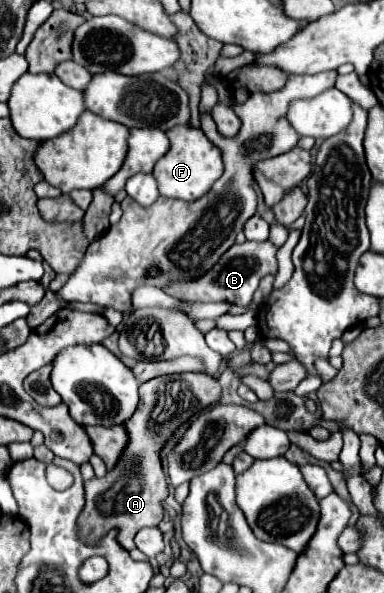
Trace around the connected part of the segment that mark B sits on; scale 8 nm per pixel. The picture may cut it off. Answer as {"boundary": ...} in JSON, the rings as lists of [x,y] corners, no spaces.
{"boundary":[[[245,241],[243,245],[233,245],[221,259],[219,263],[205,273],[203,277],[189,281],[189,283],[171,283],[165,291],[177,299],[197,299],[197,301],[231,301],[239,307],[247,307],[251,303],[251,297],[255,289],[259,287],[259,281],[277,271],[277,259],[275,259],[277,247],[271,241]]]}

